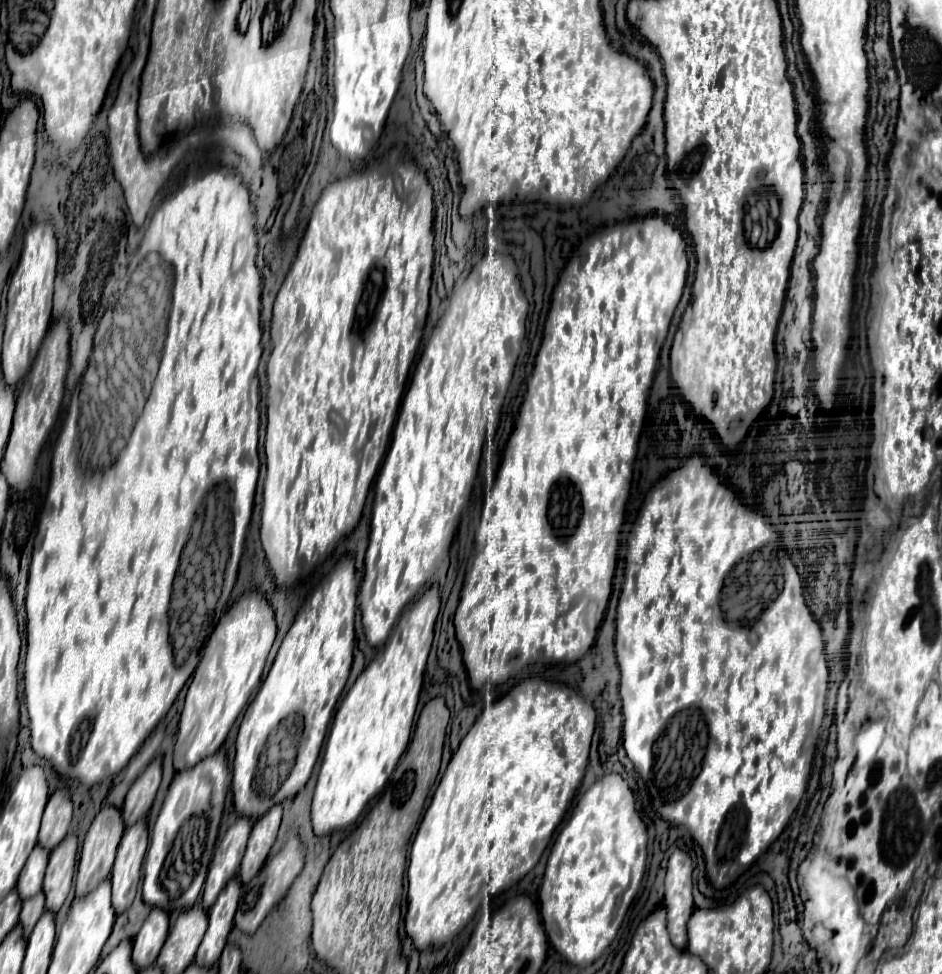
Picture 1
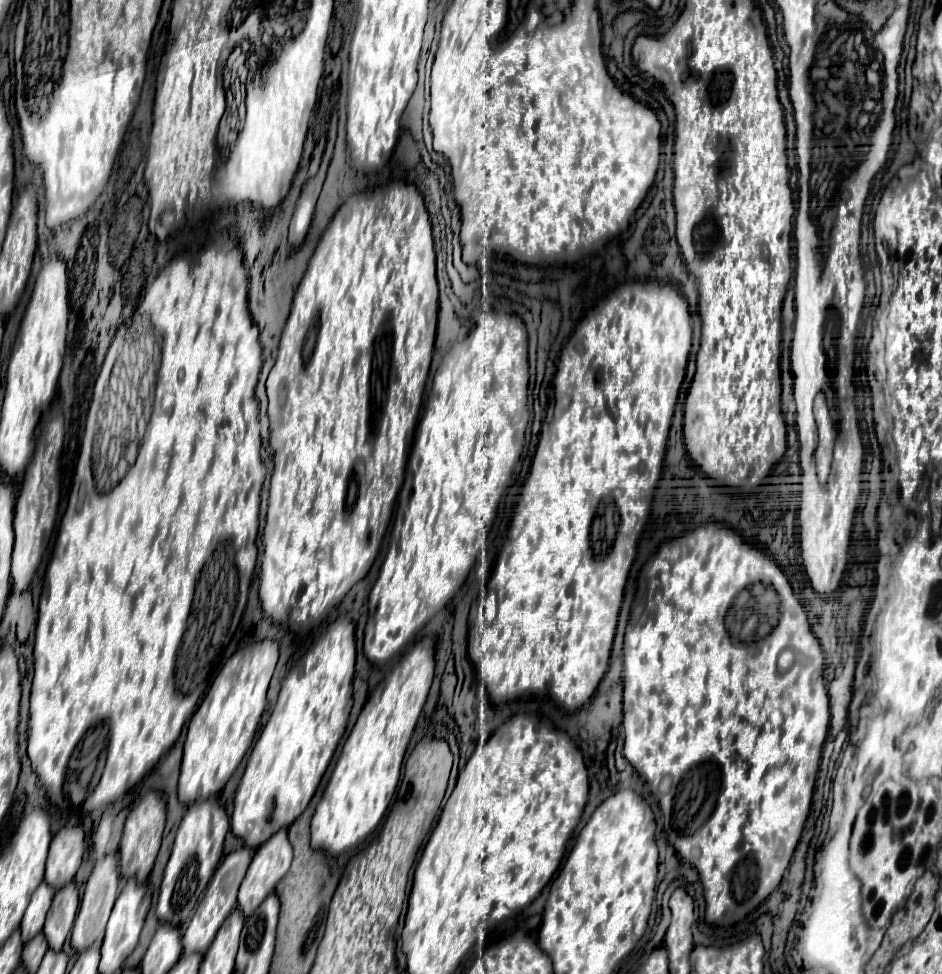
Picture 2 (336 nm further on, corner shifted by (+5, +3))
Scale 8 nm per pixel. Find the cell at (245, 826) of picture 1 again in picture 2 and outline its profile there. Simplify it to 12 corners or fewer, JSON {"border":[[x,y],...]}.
{"border":[[239,848],[211,878],[183,934],[183,954],[205,954],[225,918],[251,856]]}

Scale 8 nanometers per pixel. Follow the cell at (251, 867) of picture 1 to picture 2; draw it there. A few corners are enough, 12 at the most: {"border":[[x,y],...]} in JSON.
{"border":[[281,828],[259,846],[239,888],[245,916],[289,872],[293,846]]}

